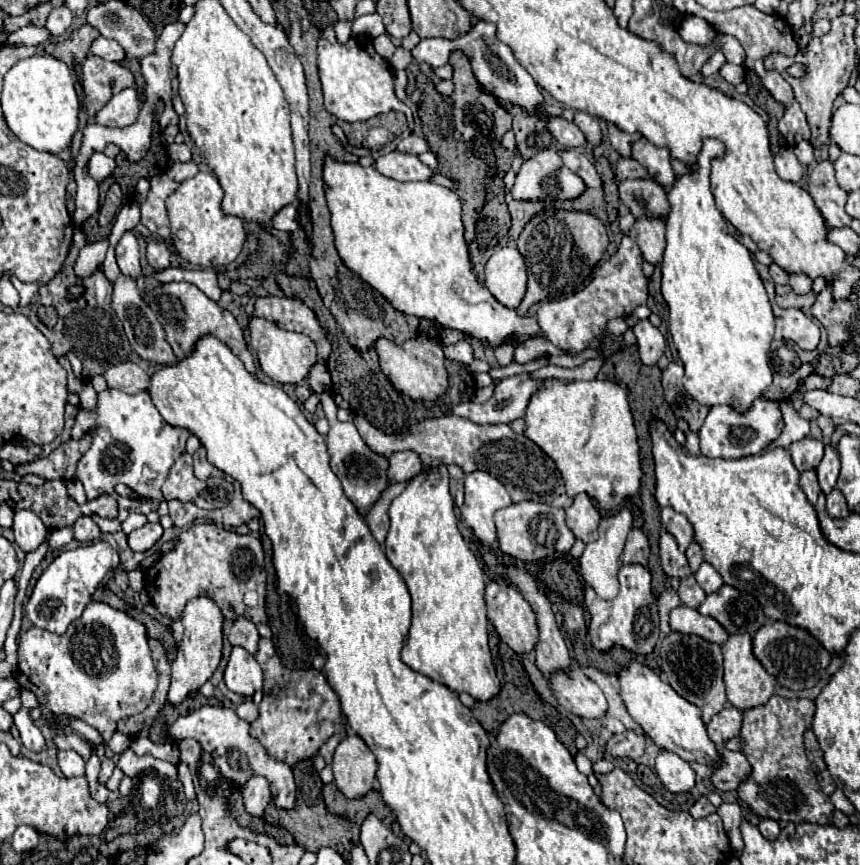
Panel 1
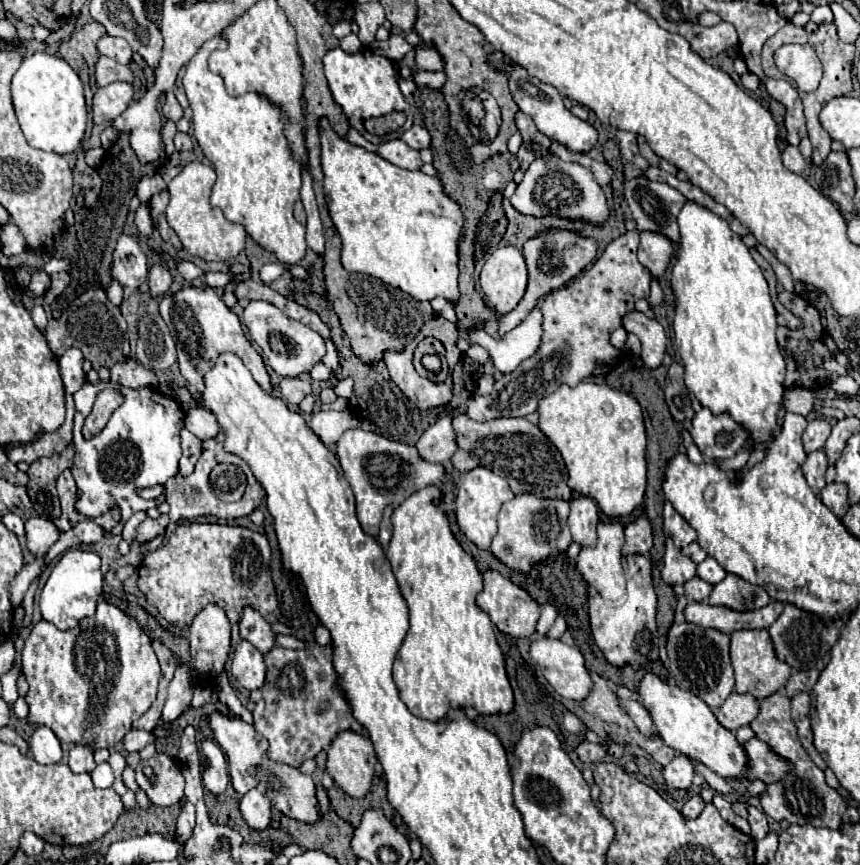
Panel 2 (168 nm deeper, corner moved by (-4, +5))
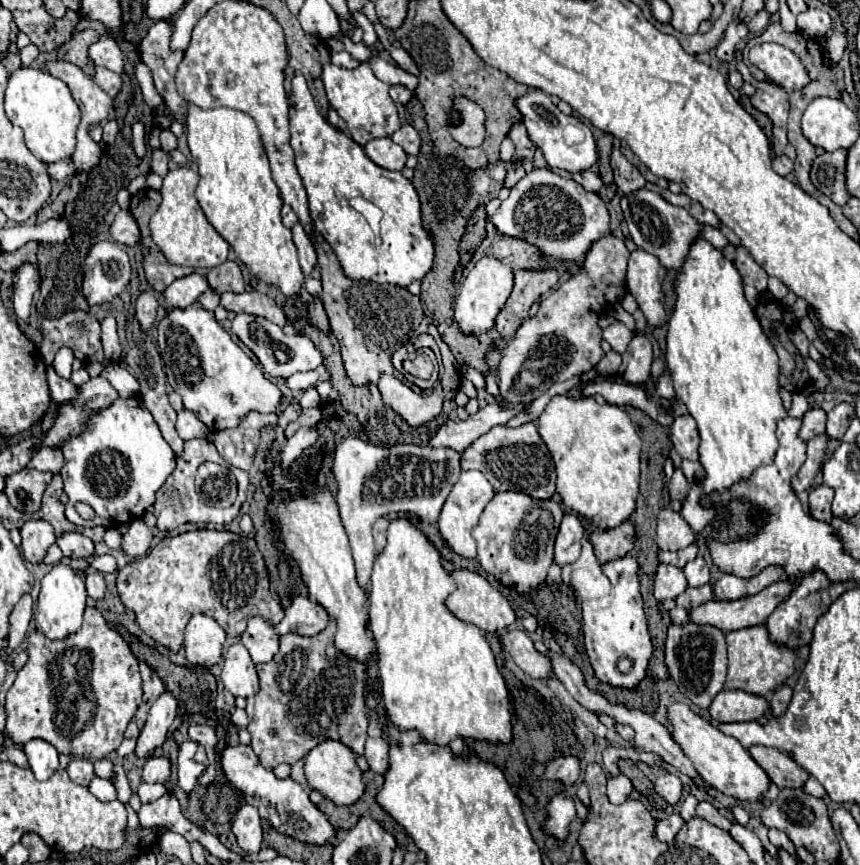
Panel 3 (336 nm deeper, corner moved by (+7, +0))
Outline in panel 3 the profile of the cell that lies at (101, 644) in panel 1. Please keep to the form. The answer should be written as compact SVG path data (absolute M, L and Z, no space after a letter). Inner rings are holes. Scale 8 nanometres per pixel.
M89 607L85 609L83 627L79 633L69 635L63 641L51 641L33 631L29 633L27 641L29 659L17 673L17 679L7 691L5 699L7 737L17 745L25 745L31 739L43 739L51 743L59 753L71 757L103 759L105 755L115 751L121 745L127 723L133 719L143 695L141 675L137 667L139 663L123 637L105 623L103 615L95 607Z

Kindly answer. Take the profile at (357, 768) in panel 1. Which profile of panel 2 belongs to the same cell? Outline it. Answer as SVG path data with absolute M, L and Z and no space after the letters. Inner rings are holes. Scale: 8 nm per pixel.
M340 732L330 748L326 770L352 798L364 798L372 786L376 754L366 734Z

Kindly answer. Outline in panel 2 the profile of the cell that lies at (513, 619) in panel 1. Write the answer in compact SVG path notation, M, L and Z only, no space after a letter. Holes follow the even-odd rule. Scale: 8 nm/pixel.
M496 570L484 572L484 590L478 594L476 602L490 616L490 620L498 626L498 630L512 638L530 638L536 632L540 606L524 588L516 586L512 580L504 578L500 572Z

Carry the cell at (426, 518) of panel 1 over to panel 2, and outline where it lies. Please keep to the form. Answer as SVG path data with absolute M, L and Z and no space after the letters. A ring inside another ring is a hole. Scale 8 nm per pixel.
M426 486L406 498L392 514L394 532L386 556L410 608L410 630L394 662L394 680L410 712L426 720L438 720L450 708L466 706L474 706L482 714L510 712L514 696L506 676L504 656L496 644L490 616L476 604L476 596L484 588L482 574L476 560L456 540L442 504L436 502L440 498L442 492L436 486Z

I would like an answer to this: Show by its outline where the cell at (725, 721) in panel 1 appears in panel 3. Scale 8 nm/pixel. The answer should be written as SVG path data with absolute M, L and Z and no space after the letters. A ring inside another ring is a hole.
M723 689L709 707L709 715L721 723L755 721L769 713L771 707L765 697L757 697L747 691L731 691L731 689Z

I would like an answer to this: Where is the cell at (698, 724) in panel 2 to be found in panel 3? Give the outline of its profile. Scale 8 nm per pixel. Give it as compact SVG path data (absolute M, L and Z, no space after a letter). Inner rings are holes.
M673 703L669 707L669 723L671 723L671 735L681 745L683 753L691 759L697 773L703 777L703 781L717 789L723 795L729 795L739 801L759 801L769 785L771 779L767 773L755 763L755 759L749 755L749 751L735 739L721 733L717 727L713 727L707 719L703 719L699 713L695 713L685 703Z

